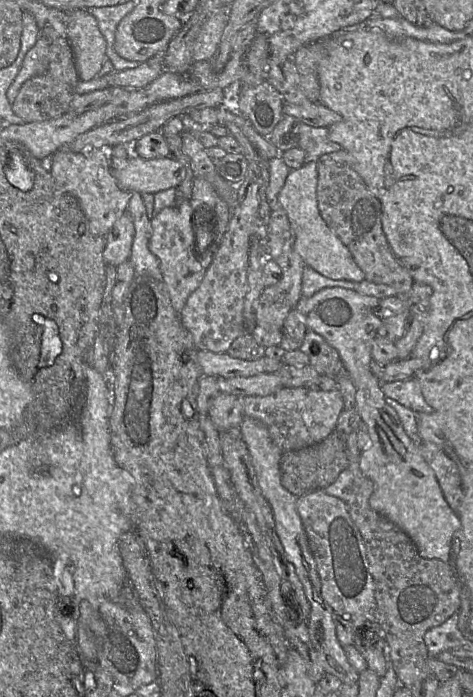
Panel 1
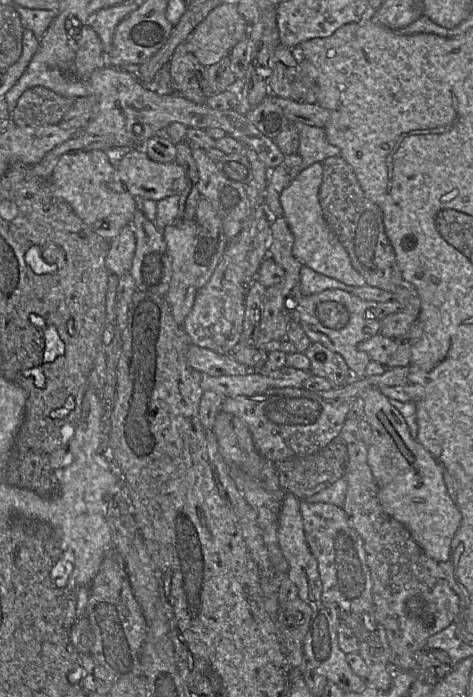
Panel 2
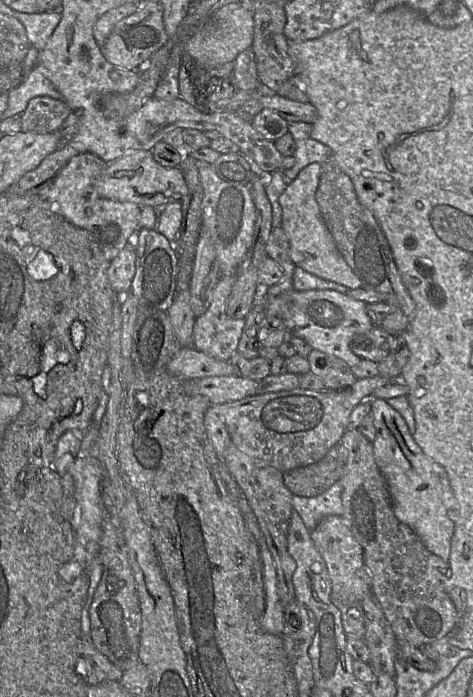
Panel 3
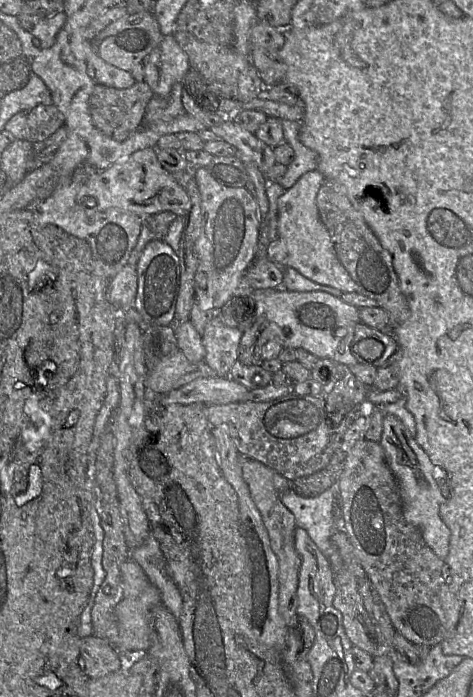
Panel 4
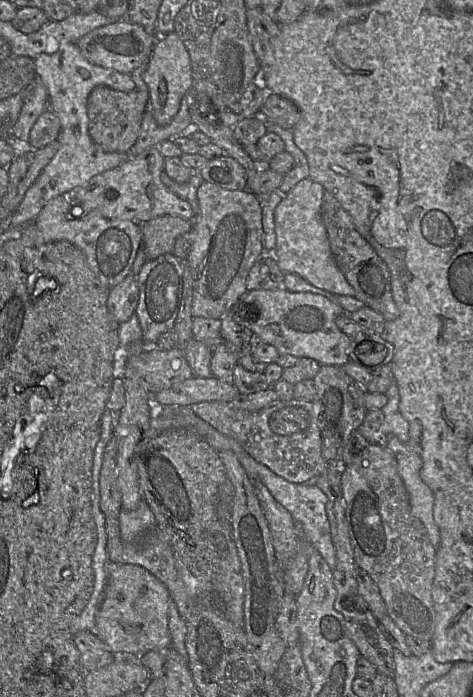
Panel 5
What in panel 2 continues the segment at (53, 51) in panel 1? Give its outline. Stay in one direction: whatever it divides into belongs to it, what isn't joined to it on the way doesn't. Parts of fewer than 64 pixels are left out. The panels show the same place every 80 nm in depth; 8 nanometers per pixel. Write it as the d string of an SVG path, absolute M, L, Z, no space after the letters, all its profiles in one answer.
M43 87L27 89L20 96L11 120L18 126L46 126L59 124L74 99Z

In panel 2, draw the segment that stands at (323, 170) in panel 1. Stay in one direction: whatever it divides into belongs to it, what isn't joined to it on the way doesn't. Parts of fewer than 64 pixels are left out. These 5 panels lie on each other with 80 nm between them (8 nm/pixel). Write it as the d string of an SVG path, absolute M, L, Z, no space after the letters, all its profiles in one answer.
M332 156L322 163L323 175L319 189L319 203L327 224L347 251L353 268L363 276L366 284L388 291L398 303L398 310L381 320L380 334L397 339L407 333L420 313L420 299L416 288L402 277L394 250L385 233L381 208L369 200L361 189L350 165L340 156Z

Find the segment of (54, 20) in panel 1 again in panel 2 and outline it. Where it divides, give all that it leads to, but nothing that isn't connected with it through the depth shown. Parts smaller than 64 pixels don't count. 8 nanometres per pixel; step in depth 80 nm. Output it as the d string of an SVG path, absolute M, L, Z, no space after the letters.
M90 23L81 28L80 33L77 35L76 43L75 70L79 78L88 79L95 70L102 68L107 64L106 56L103 51L103 43Z

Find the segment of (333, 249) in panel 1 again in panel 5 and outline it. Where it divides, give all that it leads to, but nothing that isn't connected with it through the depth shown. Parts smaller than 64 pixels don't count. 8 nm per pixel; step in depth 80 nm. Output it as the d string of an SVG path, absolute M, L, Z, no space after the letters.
M307 177L287 192L274 212L276 246L271 254L285 274L296 274L311 285L332 294L355 297L355 290L338 268L330 248L321 214L324 191L320 183Z

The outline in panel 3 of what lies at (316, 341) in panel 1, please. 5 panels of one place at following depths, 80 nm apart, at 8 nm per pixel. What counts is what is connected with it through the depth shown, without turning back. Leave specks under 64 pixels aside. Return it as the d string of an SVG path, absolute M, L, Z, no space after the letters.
M312 349L308 356L310 372L321 378L326 389L342 390L356 382L356 377L343 360Z

